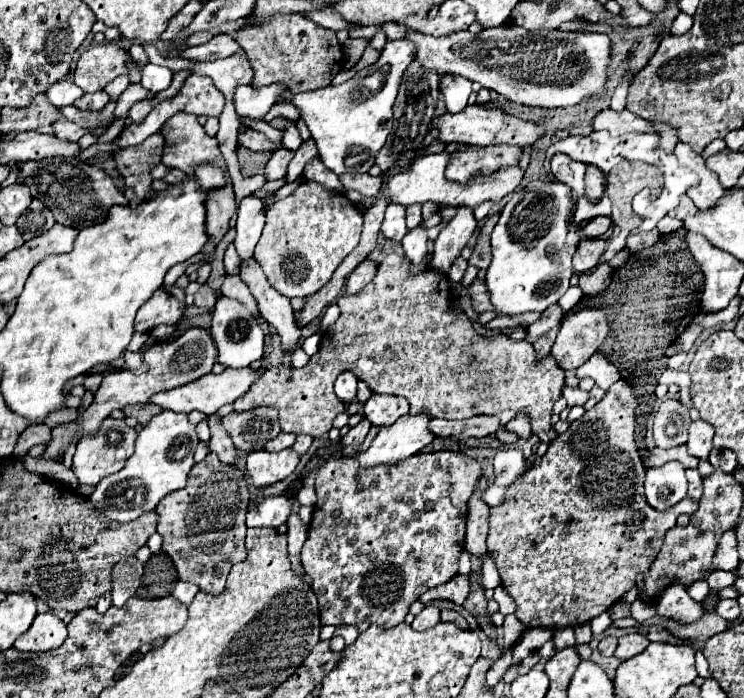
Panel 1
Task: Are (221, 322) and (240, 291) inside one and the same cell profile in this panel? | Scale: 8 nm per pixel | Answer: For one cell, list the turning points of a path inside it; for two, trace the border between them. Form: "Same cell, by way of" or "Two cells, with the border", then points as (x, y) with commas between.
Two cells, with the border (220, 294), (242, 302), (256, 317), (263, 331), (267, 333)

